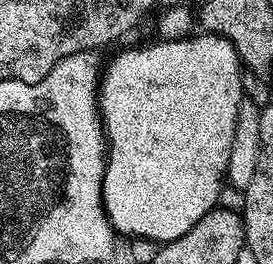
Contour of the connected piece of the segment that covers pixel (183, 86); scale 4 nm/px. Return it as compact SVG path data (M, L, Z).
M199 32L192 37L172 42L155 40L152 46L139 46L136 50L123 50L108 66L106 63L97 87L97 105L99 116L103 120L103 132L107 139L107 163L103 173L103 212L107 215L110 229L113 228L117 233L124 234L127 240L143 239L162 244L185 236L185 232L189 232L189 228L193 228L193 224L197 224L197 220L201 220L201 216L216 209L219 193L222 192L225 185L229 152L233 148L233 128L237 128L237 108L245 101L244 73L244 67L239 61L239 54L233 48L230 40L224 38L222 34L206 32Z

